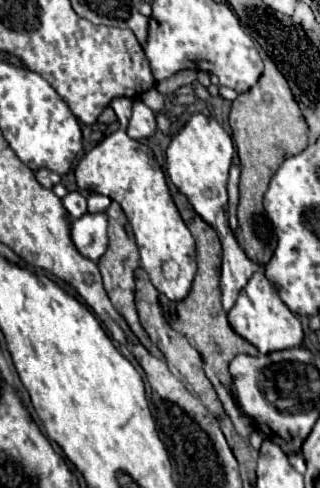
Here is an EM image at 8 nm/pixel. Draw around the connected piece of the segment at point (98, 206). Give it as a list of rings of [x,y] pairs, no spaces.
[[[91,194],[89,196],[89,212],[95,214],[95,212],[105,212],[107,206],[111,204],[111,200],[107,196],[101,196],[101,194]]]

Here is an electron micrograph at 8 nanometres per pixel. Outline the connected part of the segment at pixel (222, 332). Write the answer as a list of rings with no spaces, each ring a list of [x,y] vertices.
[[[175,192],[173,194],[173,202],[175,206],[179,208],[179,214],[183,218],[183,222],[187,224],[187,228],[191,230],[193,238],[195,238],[195,244],[197,244],[197,274],[195,274],[195,280],[193,280],[193,286],[191,286],[191,292],[185,300],[177,302],[175,304],[175,320],[171,322],[171,326],[185,334],[185,338],[189,340],[189,344],[201,354],[203,358],[203,370],[205,370],[205,376],[211,380],[227,416],[231,418],[235,430],[239,432],[239,436],[243,440],[249,440],[251,432],[255,430],[253,426],[253,420],[249,420],[249,416],[243,416],[241,408],[237,406],[235,402],[235,396],[227,390],[231,388],[231,374],[227,370],[227,364],[231,362],[233,356],[237,354],[251,354],[251,356],[257,356],[257,348],[253,348],[245,338],[241,338],[227,322],[227,312],[223,310],[221,306],[221,290],[219,290],[219,270],[221,270],[221,242],[217,238],[217,232],[213,230],[213,226],[209,226],[187,202],[187,198],[181,194],[181,192]]]

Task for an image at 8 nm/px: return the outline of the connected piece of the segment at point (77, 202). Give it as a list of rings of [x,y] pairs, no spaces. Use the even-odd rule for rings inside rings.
[[[69,192],[63,198],[63,206],[67,208],[67,212],[73,218],[81,218],[87,212],[87,198],[83,194],[79,194],[79,192]]]

